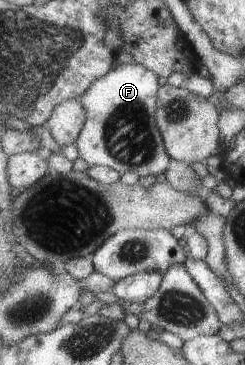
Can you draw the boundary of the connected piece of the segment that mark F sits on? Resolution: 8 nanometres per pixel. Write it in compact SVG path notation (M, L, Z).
M141 63L116 66L111 72L100 77L95 85L81 97L82 104L88 111L84 132L78 141L83 159L90 166L109 166L123 174L134 172L139 177L147 177L147 175L156 177L166 174L174 159L168 152L166 137L158 124L161 88L161 75Z

